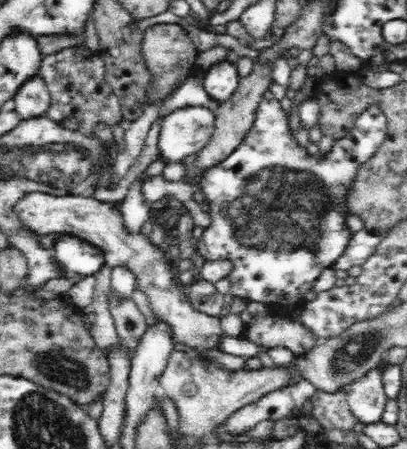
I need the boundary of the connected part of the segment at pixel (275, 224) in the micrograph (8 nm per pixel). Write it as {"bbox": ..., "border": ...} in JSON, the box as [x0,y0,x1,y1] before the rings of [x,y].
{"bbox":[194,89,388,311],"border":[[[268,89],[263,94],[260,104],[258,104],[255,122],[246,134],[244,141],[238,146],[238,149],[234,150],[234,153],[230,154],[230,157],[226,158],[226,161],[208,168],[201,180],[196,184],[196,188],[204,193],[204,197],[206,197],[204,198],[204,203],[206,202],[209,205],[208,215],[210,215],[210,226],[203,230],[202,236],[196,239],[196,244],[194,244],[197,250],[197,260],[200,261],[200,264],[206,261],[228,259],[234,265],[227,276],[230,281],[229,292],[233,296],[239,296],[256,302],[264,302],[269,307],[283,308],[285,311],[288,311],[289,308],[302,306],[304,303],[303,294],[311,290],[313,282],[318,278],[320,272],[324,268],[330,268],[338,260],[339,256],[343,254],[343,251],[346,250],[347,241],[351,237],[352,232],[347,229],[345,214],[340,214],[341,209],[339,208],[339,200],[337,198],[343,197],[346,191],[346,184],[352,178],[355,178],[358,167],[371,160],[378,153],[378,148],[386,141],[388,128],[386,115],[382,113],[381,107],[370,105],[358,115],[356,125],[349,136],[342,138],[338,142],[334,142],[332,152],[328,154],[325,160],[321,161],[315,158],[315,156],[308,154],[306,149],[298,145],[297,140],[291,134],[288,122],[289,115],[280,107],[280,101]]]}

